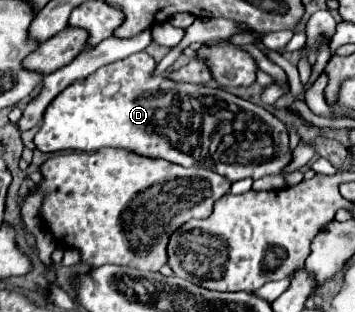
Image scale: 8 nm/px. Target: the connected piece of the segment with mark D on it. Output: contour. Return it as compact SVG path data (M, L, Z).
M134 53L122 61L110 63L94 71L88 79L76 81L66 87L56 99L46 107L42 127L34 135L34 145L42 153L56 151L98 151L102 147L126 149L134 155L166 159L182 167L204 167L216 171L218 175L238 181L238 179L260 179L264 175L282 173L290 163L292 153L288 149L288 133L282 121L278 121L270 111L244 101L224 89L214 89L206 85L174 83L164 75L152 75L156 61L148 53Z

